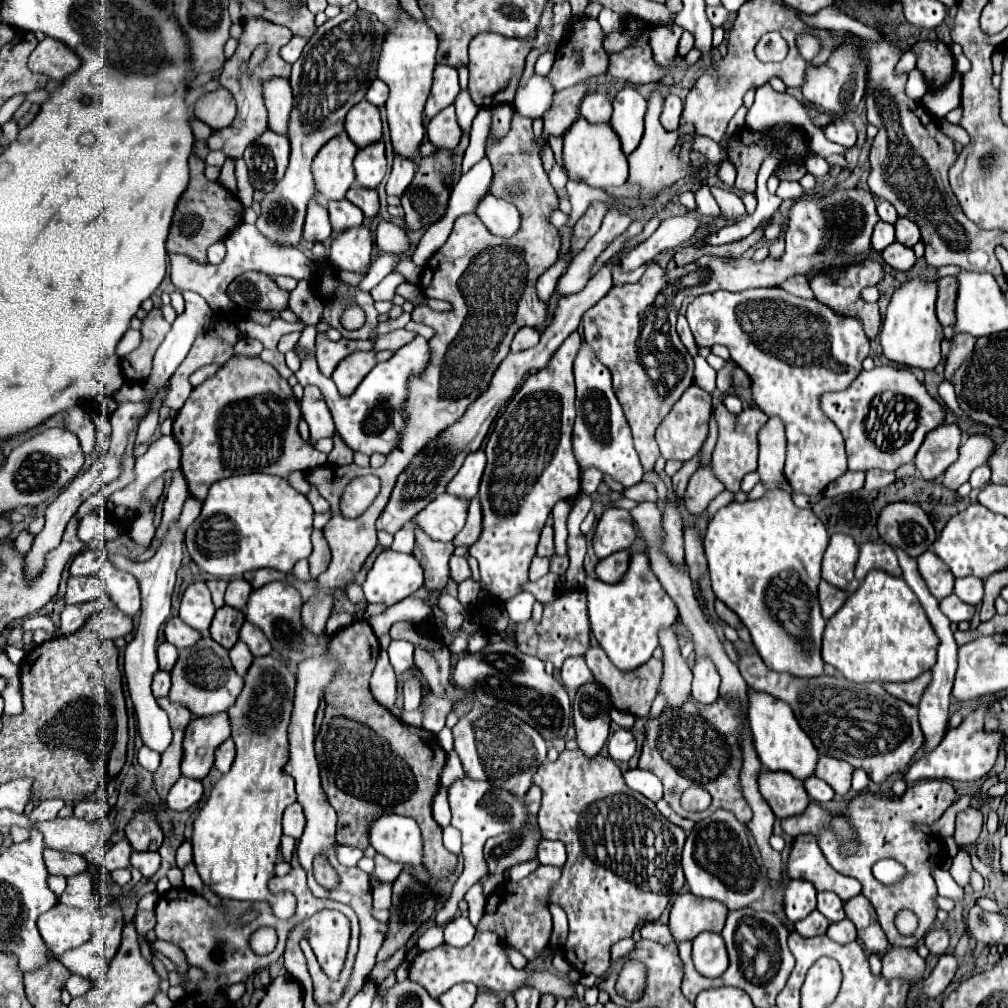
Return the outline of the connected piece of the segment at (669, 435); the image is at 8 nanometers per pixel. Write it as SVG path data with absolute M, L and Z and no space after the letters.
M691 384L683 392L683 396L675 402L675 406L667 414L667 418L663 418L663 422L657 428L655 438L657 438L661 456L665 460L673 458L673 460L681 460L681 462L693 458L701 450L701 446L703 446L705 438L707 438L709 414L711 414L711 396L705 390L701 390L697 384Z

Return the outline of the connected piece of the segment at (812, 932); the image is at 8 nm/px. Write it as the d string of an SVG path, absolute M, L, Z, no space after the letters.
M813 910L807 918L795 922L795 932L799 932L799 934L805 936L805 938L825 934L827 928L829 928L829 920L827 920L819 910Z

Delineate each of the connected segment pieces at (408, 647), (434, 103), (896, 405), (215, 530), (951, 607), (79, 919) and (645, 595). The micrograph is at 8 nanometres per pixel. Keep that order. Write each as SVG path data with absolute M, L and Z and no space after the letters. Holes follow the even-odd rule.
M393 642L387 652L395 668L395 674L403 674L405 670L413 666L413 644L411 642Z
M437 66L433 74L433 90L427 98L425 104L425 116L433 118L437 116L443 108L451 106L455 96L459 94L459 80L457 80L457 70L453 66Z
M891 366L863 370L855 382L843 392L827 392L821 398L821 410L833 420L845 438L849 456L849 470L887 470L893 472L901 464L915 458L927 432L943 424L945 412L937 400L933 400L925 386L909 372ZM903 418L903 434L899 422Z
M247 474L219 480L209 488L199 518L187 528L185 544L203 572L229 580L255 568L291 572L297 560L311 556L311 532L313 506L301 492L285 478Z
M951 594L951 596L943 598L943 600L939 602L939 608L941 608L941 612L943 612L951 622L971 620L971 618L973 618L973 614L975 614L975 606L961 602L955 594Z
M57 904L45 912L37 924L47 948L57 958L65 950L81 946L91 938L93 914L75 906Z
M647 550L631 554L629 570L615 584L605 584L597 578L587 578L585 594L589 602L589 620L593 636L607 652L611 662L625 672L639 668L653 656L653 650L659 646L659 632L667 626L673 626L675 616L678 616L675 602L669 598L669 594L663 590L661 582L649 568Z

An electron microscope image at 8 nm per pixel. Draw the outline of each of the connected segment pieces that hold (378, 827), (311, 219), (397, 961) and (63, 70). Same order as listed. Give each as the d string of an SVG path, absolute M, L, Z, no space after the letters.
M383 814L369 826L369 844L383 856L407 866L421 864L421 830L407 816Z
M311 200L307 206L307 216L305 216L303 240L325 242L329 236L331 236L331 222L329 222L327 208L317 204L315 200Z
M405 947L398 950L393 956L384 962L377 963L370 974L370 979L376 984L382 983L391 972L396 970L403 962Z
M43 38L29 56L29 68L61 82L79 68L79 58L63 42L55 38Z

